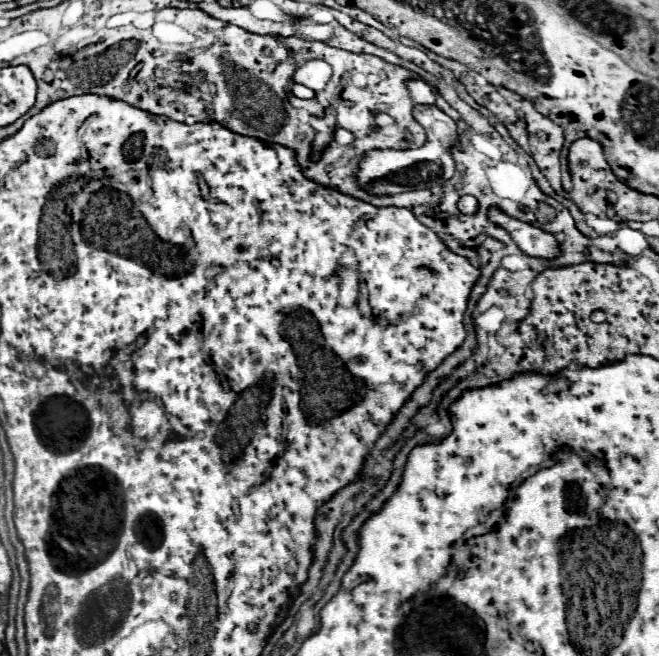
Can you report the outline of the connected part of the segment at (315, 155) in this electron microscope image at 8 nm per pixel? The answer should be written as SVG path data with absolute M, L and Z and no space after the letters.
M326 108L326 114L324 118L310 118L308 122L316 136L314 136L314 142L312 142L312 160L320 160L320 148L328 148L328 144L334 142L334 130L336 130L336 118L332 116L330 108Z

